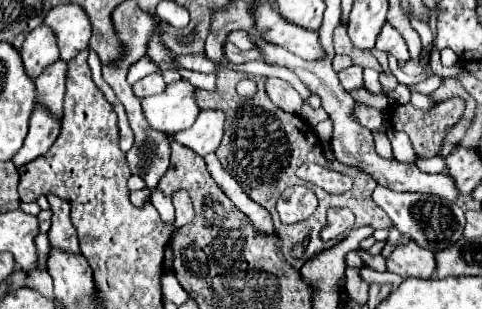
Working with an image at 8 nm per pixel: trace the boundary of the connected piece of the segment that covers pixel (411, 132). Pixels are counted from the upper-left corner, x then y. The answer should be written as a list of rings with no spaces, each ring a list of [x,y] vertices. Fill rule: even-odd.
[[[448,99],[430,111],[420,111],[408,103],[394,109],[392,125],[410,137],[416,155],[434,157],[442,145],[446,131],[458,123],[462,111],[462,99]]]

